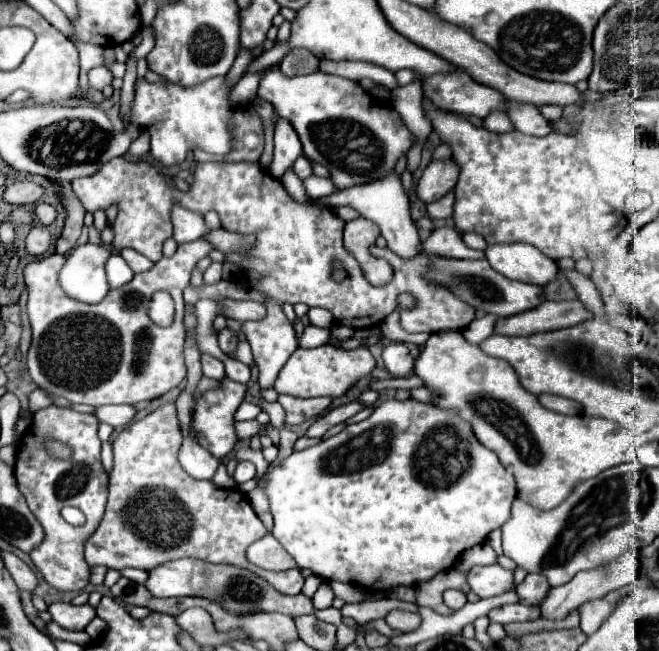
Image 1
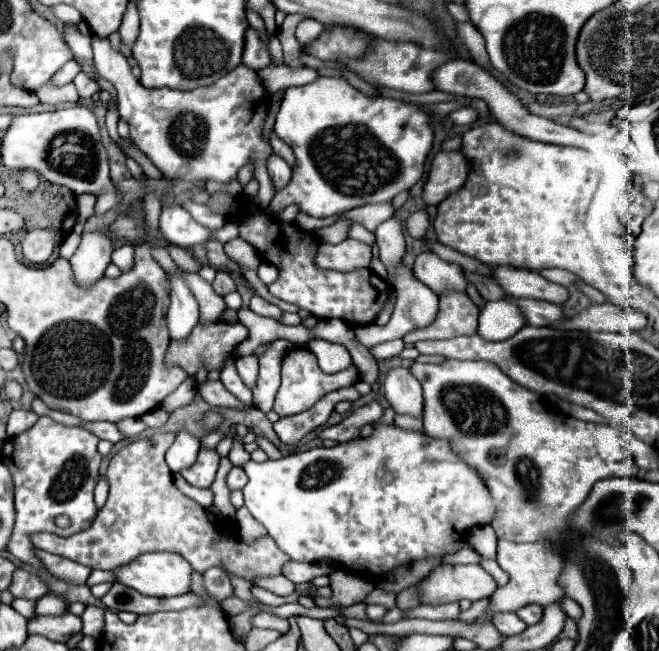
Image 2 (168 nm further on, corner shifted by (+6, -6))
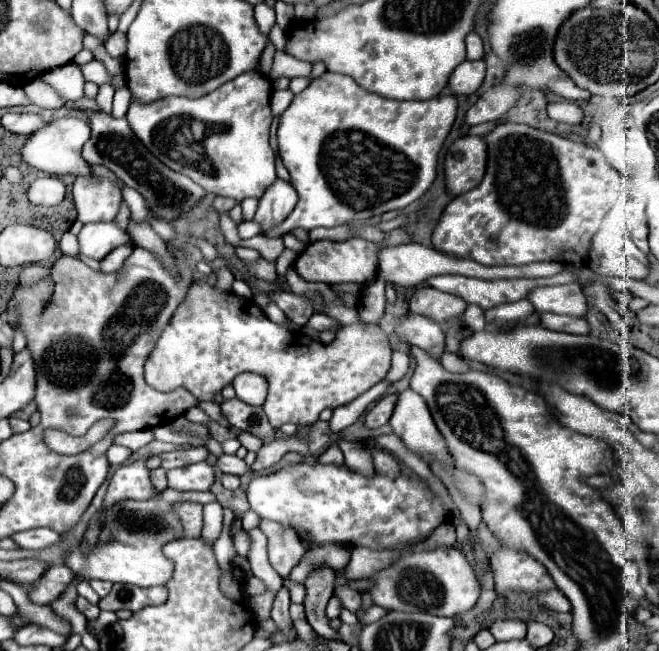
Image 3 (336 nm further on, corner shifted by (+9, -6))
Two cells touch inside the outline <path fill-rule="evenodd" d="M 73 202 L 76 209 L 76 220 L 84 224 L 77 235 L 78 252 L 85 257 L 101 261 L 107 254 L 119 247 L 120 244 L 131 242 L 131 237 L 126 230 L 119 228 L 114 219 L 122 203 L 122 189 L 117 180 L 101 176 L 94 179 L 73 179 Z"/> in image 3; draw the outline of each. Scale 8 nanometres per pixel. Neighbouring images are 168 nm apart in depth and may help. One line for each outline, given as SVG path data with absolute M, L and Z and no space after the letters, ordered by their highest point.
M101 176L73 179L73 202L76 220L81 224L114 221L122 203L122 189L117 180Z
M94 222L84 224L77 235L78 252L85 257L101 261L120 244L131 242L126 230L119 228L116 222Z

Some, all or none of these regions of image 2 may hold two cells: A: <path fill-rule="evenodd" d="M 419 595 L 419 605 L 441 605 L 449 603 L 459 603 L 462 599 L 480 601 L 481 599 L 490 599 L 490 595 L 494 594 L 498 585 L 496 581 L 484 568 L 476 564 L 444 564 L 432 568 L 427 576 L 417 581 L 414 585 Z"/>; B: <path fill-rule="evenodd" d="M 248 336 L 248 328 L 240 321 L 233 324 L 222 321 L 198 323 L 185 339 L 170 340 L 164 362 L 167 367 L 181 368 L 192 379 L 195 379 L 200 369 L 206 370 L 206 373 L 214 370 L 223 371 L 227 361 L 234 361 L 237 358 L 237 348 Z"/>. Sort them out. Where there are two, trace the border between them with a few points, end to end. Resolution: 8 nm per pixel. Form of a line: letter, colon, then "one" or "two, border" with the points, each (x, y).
A: one
B: one

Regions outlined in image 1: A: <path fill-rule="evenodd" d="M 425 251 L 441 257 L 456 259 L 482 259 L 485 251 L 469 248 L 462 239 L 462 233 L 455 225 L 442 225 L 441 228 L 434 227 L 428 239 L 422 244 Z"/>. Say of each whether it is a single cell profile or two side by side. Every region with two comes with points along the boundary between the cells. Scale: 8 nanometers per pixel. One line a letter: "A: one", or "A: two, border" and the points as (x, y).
A: one

